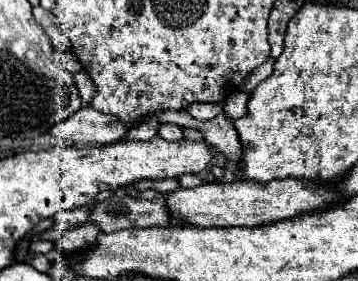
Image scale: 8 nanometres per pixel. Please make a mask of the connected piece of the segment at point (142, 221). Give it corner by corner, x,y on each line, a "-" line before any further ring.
165,194
153,200
139,200
131,196
111,196
99,202
91,212
91,222
101,228
101,232
117,232
125,228
147,228
147,226
167,226
169,208

